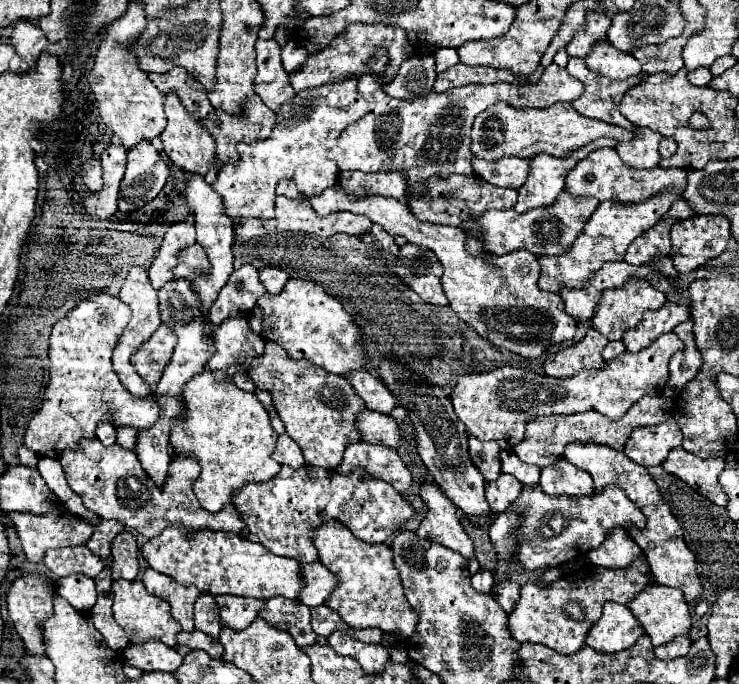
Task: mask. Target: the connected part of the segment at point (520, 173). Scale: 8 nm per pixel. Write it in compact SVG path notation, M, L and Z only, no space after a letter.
M472 158L472 166L476 174L486 182L494 186L506 186L512 190L520 190L520 186L524 186L530 172L530 160L522 160L522 158L502 158L498 162Z

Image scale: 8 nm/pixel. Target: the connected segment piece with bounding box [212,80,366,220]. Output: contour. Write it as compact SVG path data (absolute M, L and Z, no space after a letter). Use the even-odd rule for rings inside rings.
M356 80L296 92L294 100L280 108L272 136L252 144L238 144L240 162L236 166L226 164L218 172L212 188L224 198L226 214L234 220L248 216L272 218L276 186L282 178L296 182L306 196L320 196L320 192L332 188L338 180L338 168L326 158L326 152L336 144L344 128L360 120L364 114L366 102L356 88Z

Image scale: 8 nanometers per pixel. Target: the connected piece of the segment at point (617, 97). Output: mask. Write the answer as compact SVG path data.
M570 58L568 66L566 66L568 74L578 78L584 84L584 94L580 98L576 98L572 102L572 106L588 118L598 118L610 124L618 124L624 128L634 128L620 112L618 112L618 104L622 100L622 96L626 94L628 88L632 88L634 84L638 84L644 76L638 76L634 80L624 80L624 82L614 82L608 80L596 72L592 72L582 58Z

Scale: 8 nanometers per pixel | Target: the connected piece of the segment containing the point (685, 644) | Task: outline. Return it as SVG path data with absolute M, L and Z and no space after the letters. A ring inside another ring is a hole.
M680 636L680 638L664 644L664 646L654 648L654 654L660 660L674 660L674 658L686 656L688 648L690 648L690 636Z

